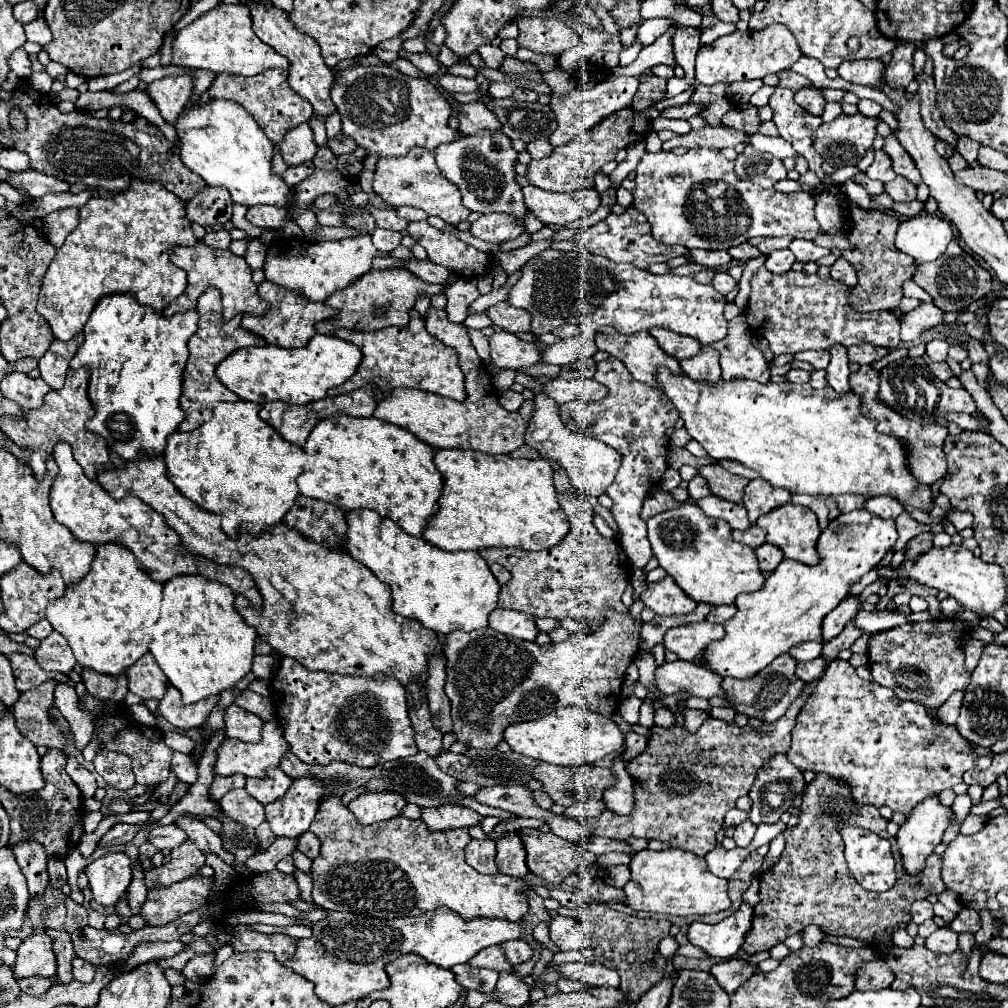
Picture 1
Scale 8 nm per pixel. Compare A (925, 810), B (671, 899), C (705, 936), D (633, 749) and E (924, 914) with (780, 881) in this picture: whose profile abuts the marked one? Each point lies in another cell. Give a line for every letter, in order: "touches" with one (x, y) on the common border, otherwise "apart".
A: touches (902, 861)
B: apart
C: touches (750, 927)
D: apart
E: touches (911, 905)

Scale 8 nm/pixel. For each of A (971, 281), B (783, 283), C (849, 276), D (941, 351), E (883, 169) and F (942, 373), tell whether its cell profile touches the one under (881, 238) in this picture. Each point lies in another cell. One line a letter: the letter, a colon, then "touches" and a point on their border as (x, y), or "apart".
A: touches (914, 272)
B: touches (863, 311)
C: touches (854, 267)
D: apart
E: apart
F: apart

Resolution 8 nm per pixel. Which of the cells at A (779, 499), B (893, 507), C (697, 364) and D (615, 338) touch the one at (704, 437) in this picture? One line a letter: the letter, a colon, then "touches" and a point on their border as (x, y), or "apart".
A: touches (773, 484)
B: touches (888, 495)
C: touches (699, 380)
D: touches (664, 367)

